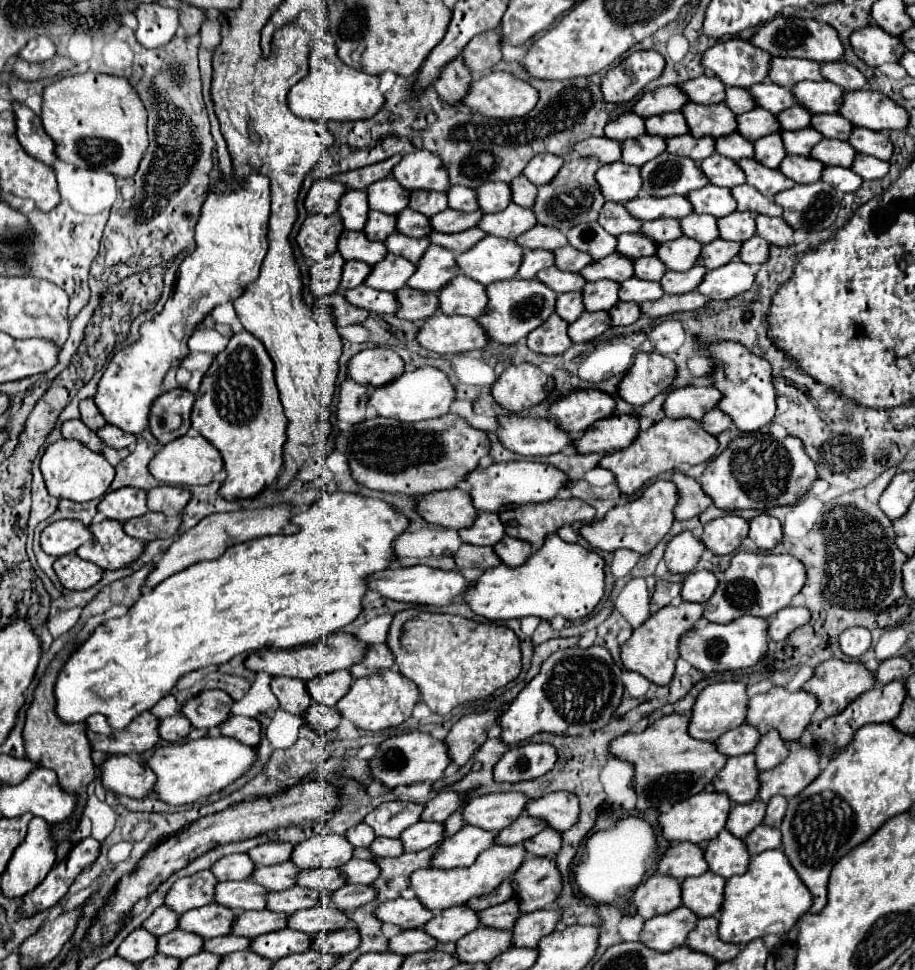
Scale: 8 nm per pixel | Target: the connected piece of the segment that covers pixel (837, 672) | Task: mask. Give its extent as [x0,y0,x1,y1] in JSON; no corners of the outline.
[804,660,874,716]

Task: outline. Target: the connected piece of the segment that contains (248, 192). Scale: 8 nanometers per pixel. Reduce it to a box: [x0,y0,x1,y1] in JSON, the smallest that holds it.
[80,174,270,436]

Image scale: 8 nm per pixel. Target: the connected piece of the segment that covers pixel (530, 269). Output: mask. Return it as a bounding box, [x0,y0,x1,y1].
[518,250,554,278]

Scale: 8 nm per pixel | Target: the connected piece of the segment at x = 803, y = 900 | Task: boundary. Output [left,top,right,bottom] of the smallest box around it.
[718,850,810,946]

